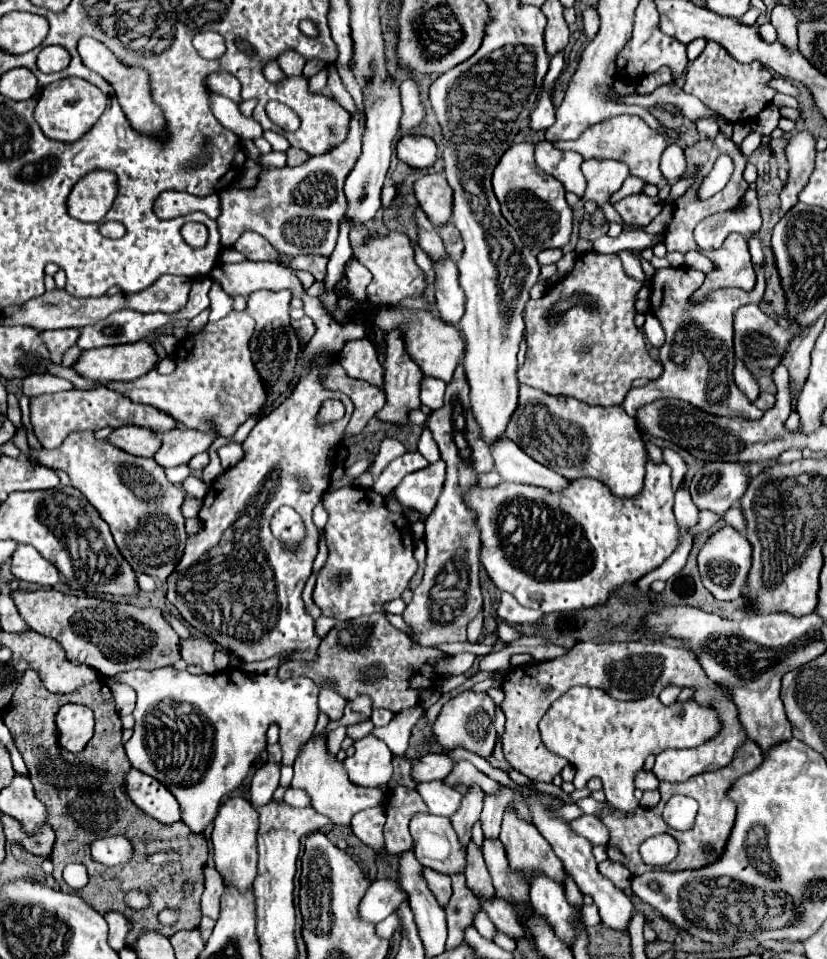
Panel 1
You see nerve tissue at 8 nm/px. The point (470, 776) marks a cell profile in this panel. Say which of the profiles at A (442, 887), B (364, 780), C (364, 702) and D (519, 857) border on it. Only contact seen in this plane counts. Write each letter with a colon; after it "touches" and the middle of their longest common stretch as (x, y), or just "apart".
A: apart
B: apart
C: apart
D: apart

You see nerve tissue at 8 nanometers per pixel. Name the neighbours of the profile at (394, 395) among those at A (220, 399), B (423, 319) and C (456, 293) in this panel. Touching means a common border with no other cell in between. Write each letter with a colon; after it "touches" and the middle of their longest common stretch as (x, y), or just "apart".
A: apart
B: touches (406, 350)
C: apart

